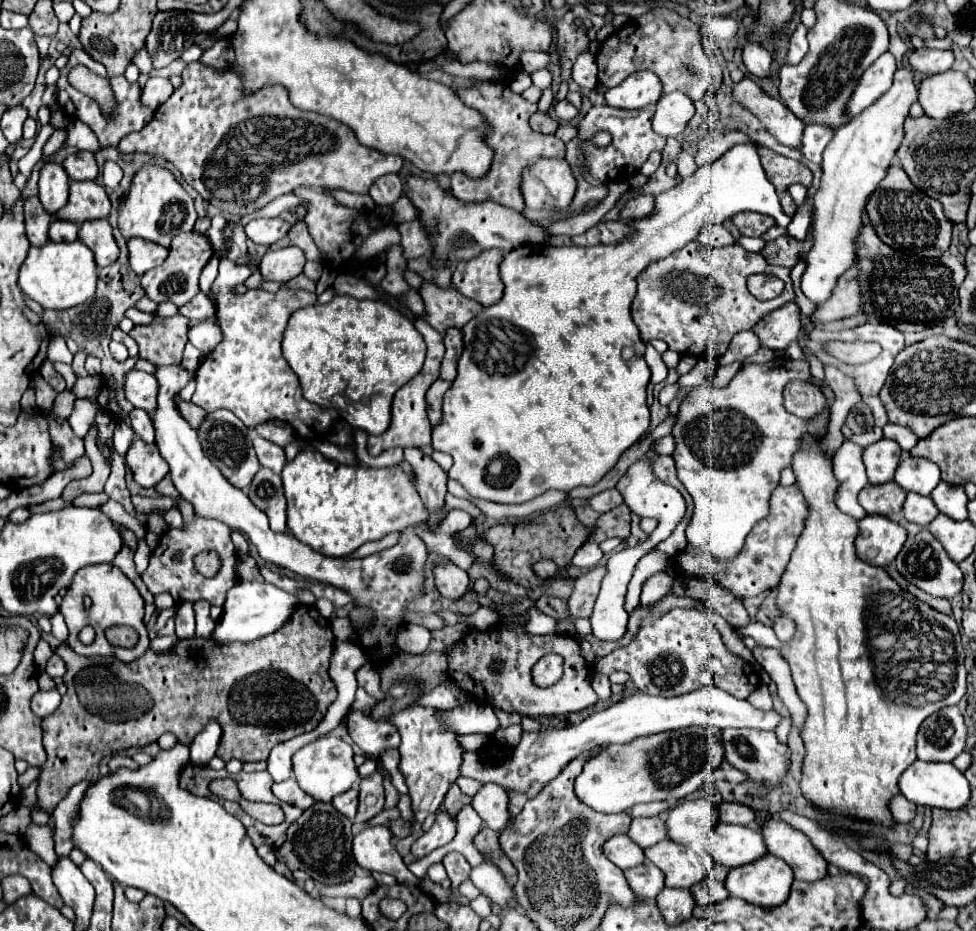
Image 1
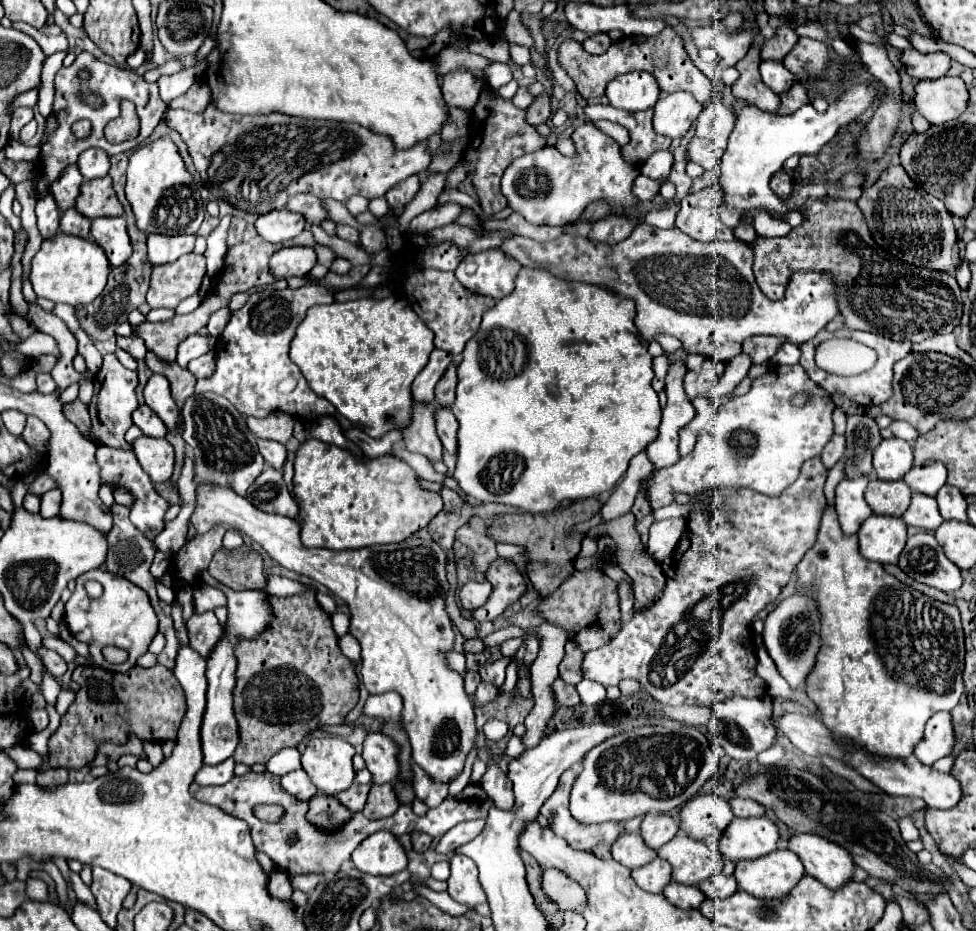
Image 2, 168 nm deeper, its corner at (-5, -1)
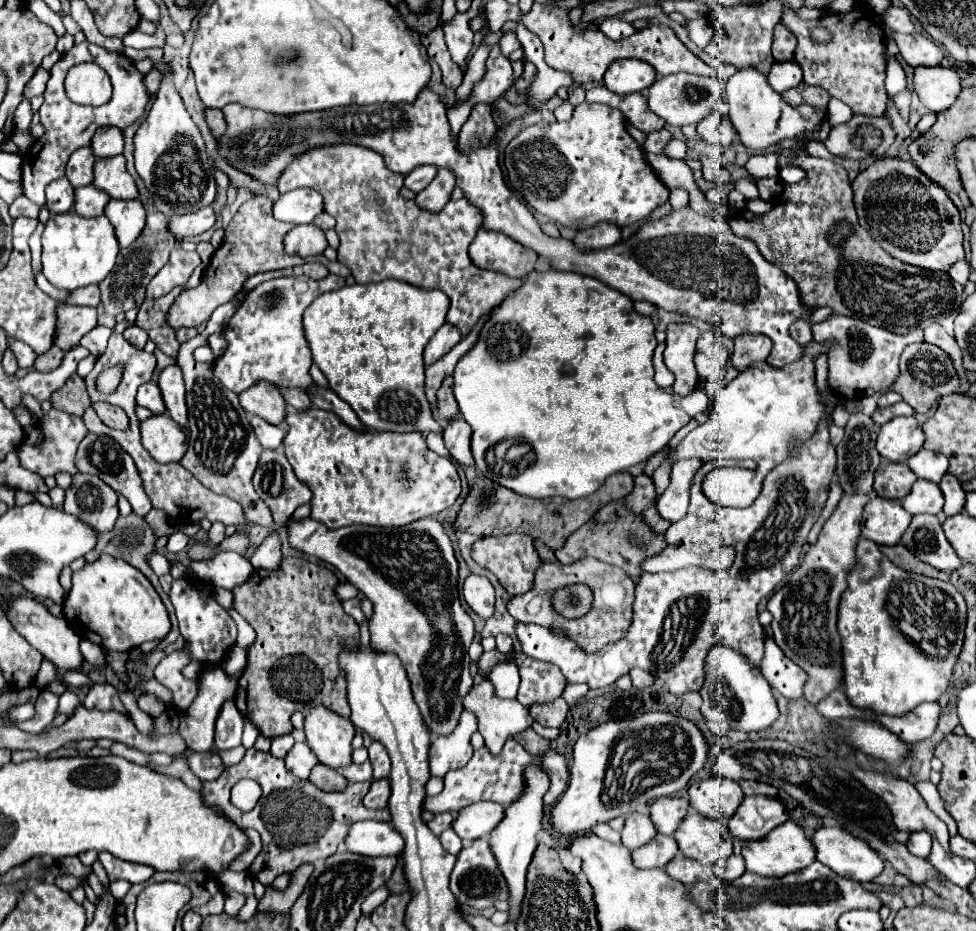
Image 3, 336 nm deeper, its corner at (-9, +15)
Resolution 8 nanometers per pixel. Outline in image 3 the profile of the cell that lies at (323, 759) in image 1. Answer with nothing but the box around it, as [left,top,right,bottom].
[304,706,354,770]

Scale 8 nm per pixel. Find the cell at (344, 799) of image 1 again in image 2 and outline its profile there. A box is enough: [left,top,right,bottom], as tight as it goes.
[336,782,370,812]

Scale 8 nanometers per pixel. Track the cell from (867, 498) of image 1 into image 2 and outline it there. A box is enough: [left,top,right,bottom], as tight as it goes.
[864,478,912,516]

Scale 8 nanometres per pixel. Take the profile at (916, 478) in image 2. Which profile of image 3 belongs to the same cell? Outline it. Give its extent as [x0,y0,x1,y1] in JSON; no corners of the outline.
[908,450,948,482]

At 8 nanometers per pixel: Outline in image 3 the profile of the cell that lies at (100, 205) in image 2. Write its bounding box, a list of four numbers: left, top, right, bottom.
[92,156,138,200]

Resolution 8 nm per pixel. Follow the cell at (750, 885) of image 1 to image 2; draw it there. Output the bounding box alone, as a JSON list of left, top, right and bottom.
[736,848,804,898]

